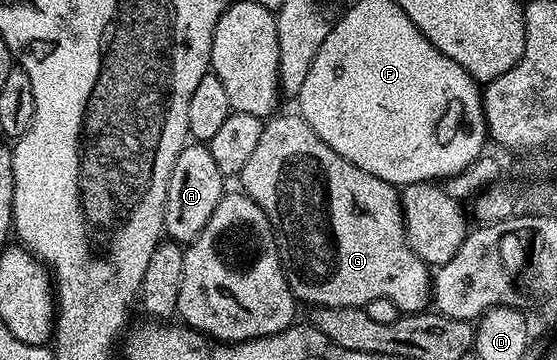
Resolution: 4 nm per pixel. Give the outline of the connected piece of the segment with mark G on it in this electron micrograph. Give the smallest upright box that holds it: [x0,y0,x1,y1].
[237,113,433,313]

